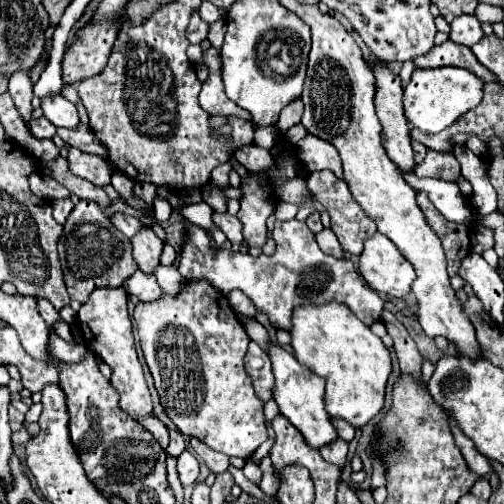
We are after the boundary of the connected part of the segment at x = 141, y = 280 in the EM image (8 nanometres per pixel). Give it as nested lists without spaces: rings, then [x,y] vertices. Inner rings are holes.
[[[137,270],[127,282],[125,288],[129,294],[135,294],[141,302],[155,302],[163,296],[163,290],[159,288],[155,276],[147,276],[141,270]]]

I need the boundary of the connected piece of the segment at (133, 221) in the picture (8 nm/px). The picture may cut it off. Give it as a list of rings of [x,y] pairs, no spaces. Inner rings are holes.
[[[115,214],[111,216],[111,222],[115,224],[117,230],[121,230],[127,238],[133,238],[139,230],[143,230],[147,224],[141,222],[139,218],[133,218],[133,216],[127,216],[127,214]]]

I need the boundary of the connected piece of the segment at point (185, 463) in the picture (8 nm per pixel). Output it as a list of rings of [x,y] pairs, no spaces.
[[[187,450],[179,456],[177,460],[177,472],[179,472],[179,480],[183,486],[189,486],[197,480],[199,476],[199,462],[193,454],[189,454]]]

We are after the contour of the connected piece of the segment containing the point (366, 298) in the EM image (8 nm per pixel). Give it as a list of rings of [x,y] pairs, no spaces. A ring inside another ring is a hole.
[[[276,221],[272,238],[276,242],[276,248],[271,256],[265,254],[251,256],[231,250],[211,252],[205,230],[193,226],[187,230],[187,242],[181,250],[179,272],[185,280],[207,280],[223,294],[229,294],[235,288],[245,292],[255,304],[257,312],[267,314],[271,324],[279,330],[291,330],[293,308],[305,304],[317,306],[333,300],[349,306],[351,312],[367,326],[381,320],[383,312],[381,296],[365,284],[361,274],[357,274],[357,270],[353,268],[351,260],[347,262],[321,252],[321,248],[315,242],[315,234],[307,228],[305,222]],[[299,276],[301,276],[301,294],[299,294]]]

